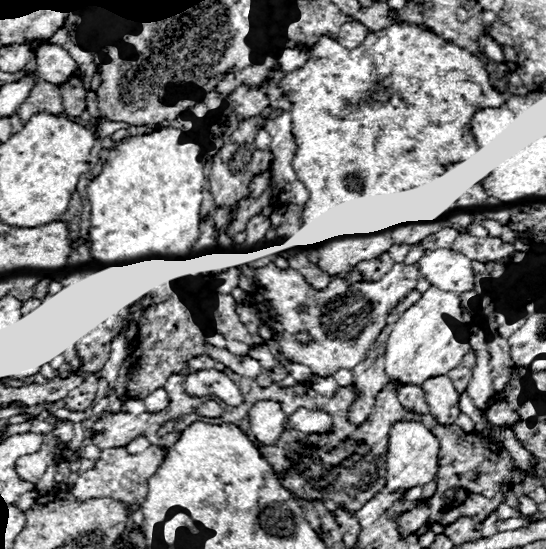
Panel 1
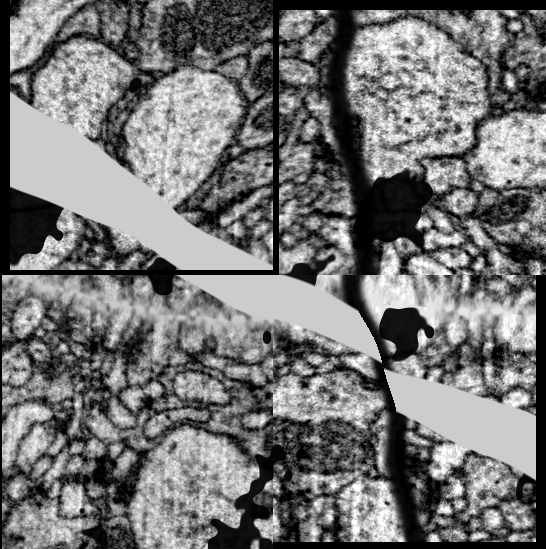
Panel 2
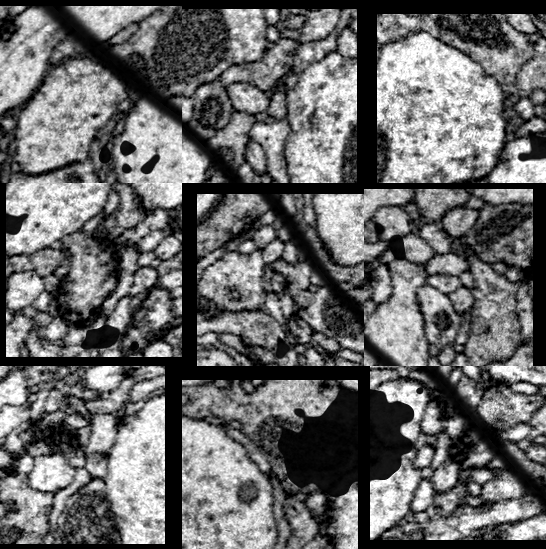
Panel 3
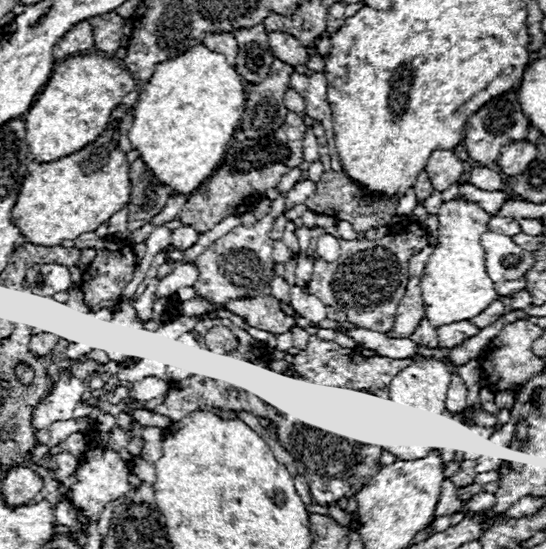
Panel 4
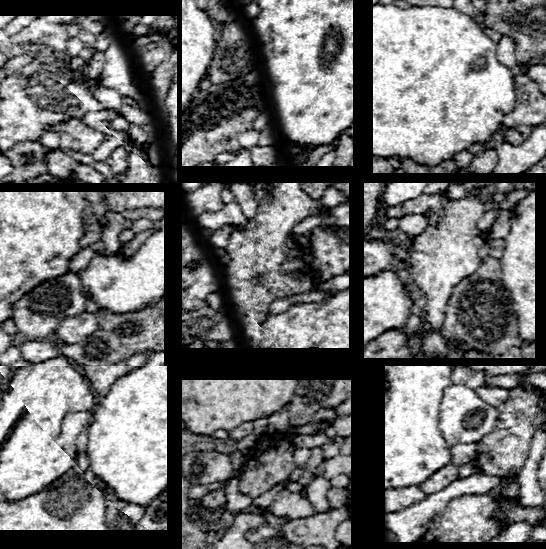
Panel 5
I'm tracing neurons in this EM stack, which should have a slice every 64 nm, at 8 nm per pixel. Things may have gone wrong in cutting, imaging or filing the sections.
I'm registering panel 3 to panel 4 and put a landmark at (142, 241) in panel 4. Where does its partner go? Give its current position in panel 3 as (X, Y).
(124, 248)

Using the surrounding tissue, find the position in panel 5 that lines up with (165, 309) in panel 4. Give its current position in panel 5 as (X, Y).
(326, 497)

